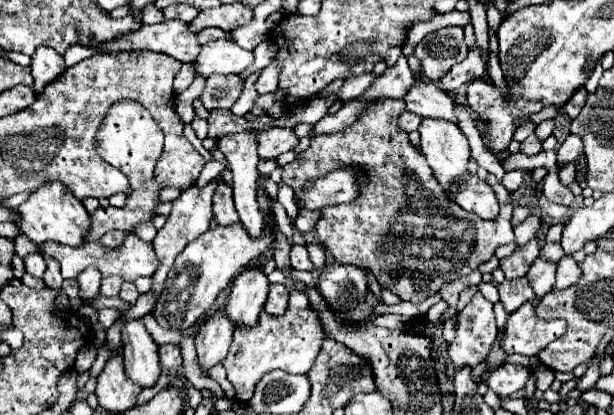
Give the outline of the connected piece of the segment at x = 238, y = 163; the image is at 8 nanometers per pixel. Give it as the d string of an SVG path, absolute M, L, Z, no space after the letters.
M243 129L241 133L235 135L225 135L217 141L217 147L221 149L221 153L225 155L225 159L229 161L231 173L233 173L233 197L235 197L235 207L239 213L239 219L245 227L245 231L253 237L259 239L263 235L263 215L259 215L259 205L257 205L257 163L259 163L259 155L257 155L257 133L261 133L259 129Z

